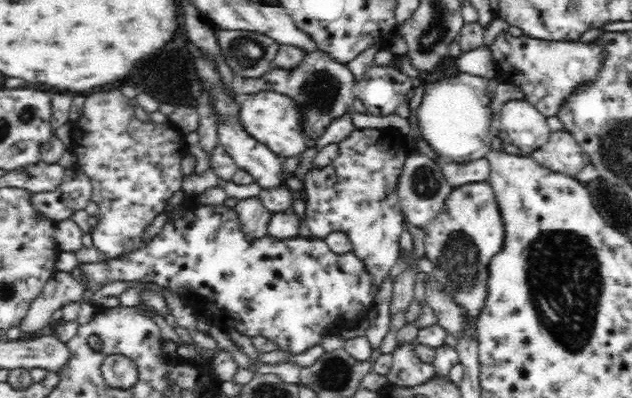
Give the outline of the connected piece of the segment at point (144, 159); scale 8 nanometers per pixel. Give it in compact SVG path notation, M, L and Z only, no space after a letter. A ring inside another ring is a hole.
M121 88L101 90L87 96L81 117L73 123L73 130L73 150L78 158L77 166L93 181L92 200L99 206L100 218L90 232L93 247L106 259L119 258L123 254L143 248L141 232L159 213L166 212L168 200L175 191L182 188L182 181L186 176L180 169L180 160L186 154L183 134L169 122L141 122L135 116L134 107L129 106L129 98L121 92Z

